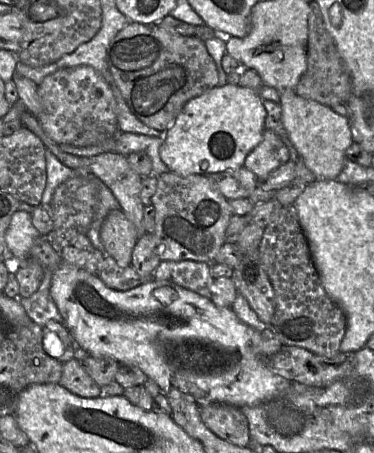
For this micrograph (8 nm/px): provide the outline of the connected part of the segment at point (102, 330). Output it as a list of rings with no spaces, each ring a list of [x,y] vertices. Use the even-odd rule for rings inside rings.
[[[61,262],[60,265],[57,267],[57,269],[54,271],[53,275],[52,275],[52,280],[51,280],[51,285],[50,285],[50,294],[52,299],[54,300],[55,304],[58,307],[58,310],[63,318],[63,323],[66,326],[66,328],[69,330],[76,346],[77,349],[81,350],[82,352],[84,352],[85,354],[92,354],[93,356],[96,357],[109,357],[112,358],[114,360],[116,360],[118,363],[123,364],[123,365],[131,365],[131,366],[135,366],[137,368],[139,368],[140,370],[142,370],[149,379],[152,379],[153,381],[155,381],[158,386],[161,388],[161,390],[167,395],[167,393],[172,389],[172,388],[177,388],[180,391],[189,394],[191,396],[193,396],[196,400],[196,402],[198,403],[199,406],[203,406],[203,405],[207,405],[210,403],[226,403],[226,404],[230,404],[230,405],[234,405],[236,407],[242,407],[245,405],[251,406],[251,405],[255,405],[261,401],[267,400],[269,398],[272,398],[278,394],[280,394],[281,392],[285,391],[288,387],[289,387],[289,383],[294,382],[294,381],[289,381],[288,379],[276,374],[275,372],[273,372],[269,366],[266,363],[266,359],[267,358],[262,358],[261,357],[261,342],[262,342],[262,335],[261,332],[248,326],[247,324],[243,323],[242,321],[239,320],[239,318],[236,316],[236,314],[234,313],[234,311],[232,310],[232,308],[230,307],[219,307],[217,305],[215,305],[211,299],[209,298],[205,298],[193,291],[190,291],[188,289],[185,289],[181,286],[178,286],[170,281],[166,281],[166,280],[157,280],[157,279],[151,279],[149,282],[146,282],[144,284],[141,284],[135,288],[132,288],[130,290],[126,290],[126,291],[118,291],[118,290],[114,290],[111,288],[108,288],[99,278],[98,275],[94,275],[91,274],[89,272],[87,272],[84,268],[77,268],[73,265],[70,265],[68,263],[65,262]]]

